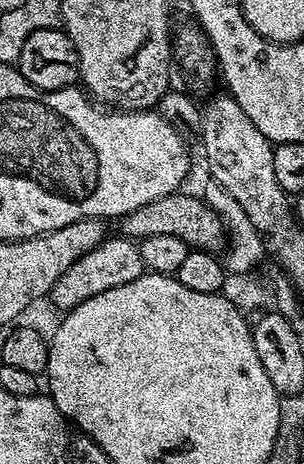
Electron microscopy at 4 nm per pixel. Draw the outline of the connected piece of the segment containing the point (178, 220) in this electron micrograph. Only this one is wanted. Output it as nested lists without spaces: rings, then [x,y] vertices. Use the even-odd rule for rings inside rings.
[[[186,190],[169,193],[165,198],[157,198],[157,202],[148,202],[146,206],[137,206],[129,214],[118,221],[124,237],[136,242],[145,238],[153,238],[156,234],[169,234],[173,238],[181,238],[188,249],[201,252],[218,253],[224,247],[227,230],[223,219],[213,211],[198,195],[190,196]]]

